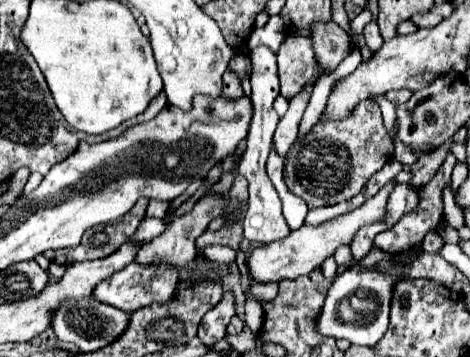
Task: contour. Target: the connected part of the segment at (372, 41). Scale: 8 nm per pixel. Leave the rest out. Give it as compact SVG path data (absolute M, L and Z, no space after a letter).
M376 21L369 22L364 27L362 34L366 40L367 45L374 52L379 50L379 48L381 48L384 43Z

